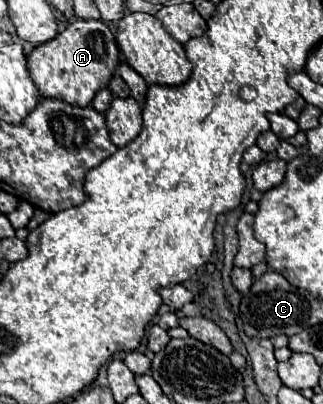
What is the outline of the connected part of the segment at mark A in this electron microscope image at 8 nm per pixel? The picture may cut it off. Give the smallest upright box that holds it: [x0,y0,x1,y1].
[28,20,118,106]

